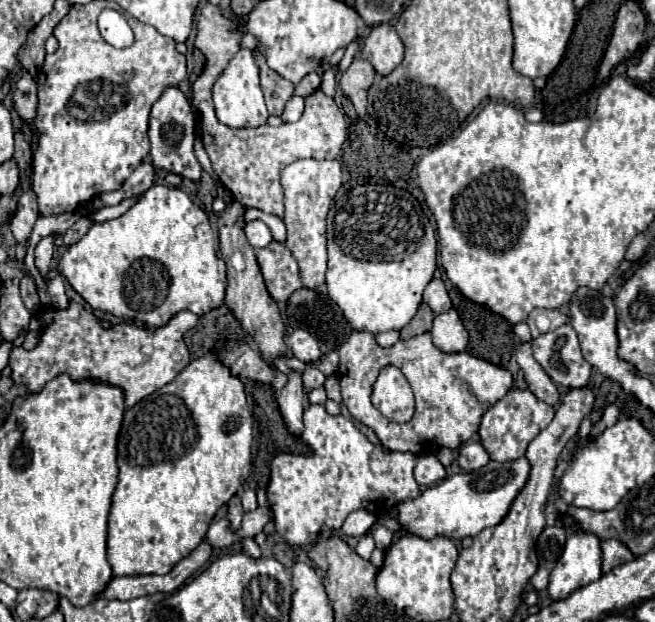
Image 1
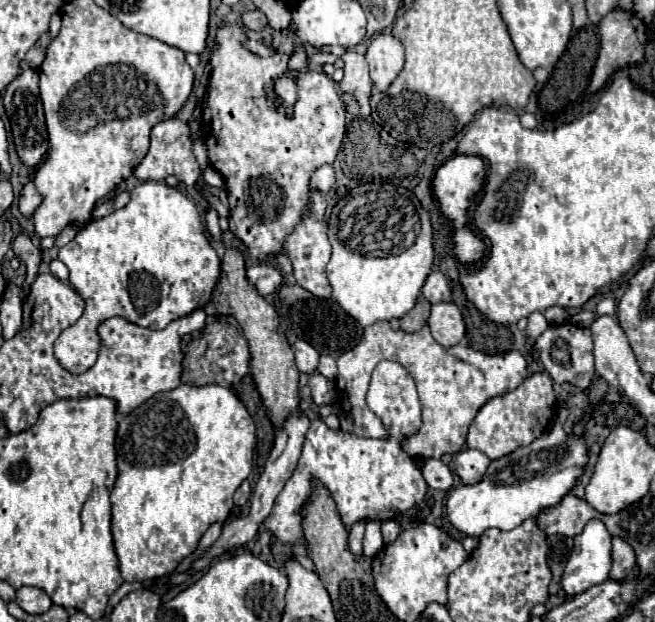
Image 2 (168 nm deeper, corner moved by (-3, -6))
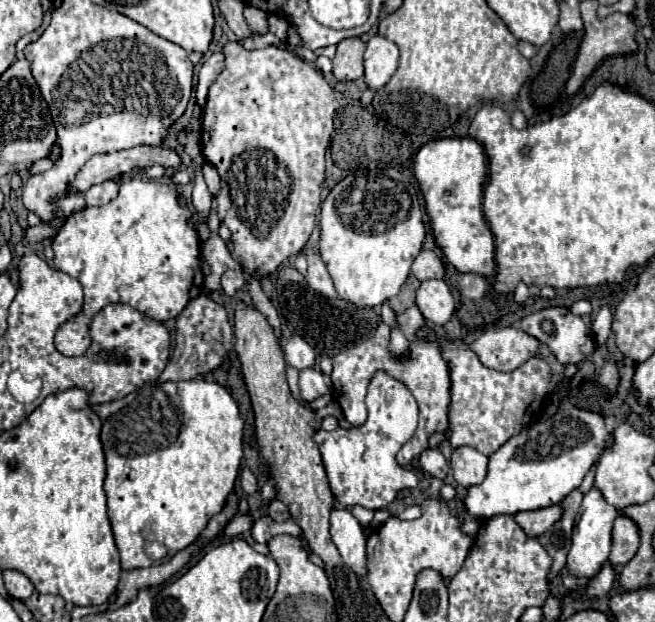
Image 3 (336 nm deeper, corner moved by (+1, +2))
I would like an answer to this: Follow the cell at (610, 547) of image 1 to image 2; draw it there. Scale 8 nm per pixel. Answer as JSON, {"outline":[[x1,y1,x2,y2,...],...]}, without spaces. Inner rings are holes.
{"outline":[[613,538,613,568,609,578,623,580,627,574,635,570,635,552,623,538]]}

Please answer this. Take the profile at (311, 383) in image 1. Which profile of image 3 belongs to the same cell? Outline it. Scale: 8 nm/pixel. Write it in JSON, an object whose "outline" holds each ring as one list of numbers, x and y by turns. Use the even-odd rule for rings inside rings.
{"outline":[[305,368,299,374,299,388,301,388,303,400,313,402,315,398,331,392,331,378,317,368]]}

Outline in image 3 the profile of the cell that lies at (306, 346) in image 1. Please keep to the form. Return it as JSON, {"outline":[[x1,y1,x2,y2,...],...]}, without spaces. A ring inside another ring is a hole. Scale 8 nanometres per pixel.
{"outline":[[291,336,285,342,283,352,285,352,287,364,297,370,303,370,303,368,309,368,315,364,315,350,301,336]]}

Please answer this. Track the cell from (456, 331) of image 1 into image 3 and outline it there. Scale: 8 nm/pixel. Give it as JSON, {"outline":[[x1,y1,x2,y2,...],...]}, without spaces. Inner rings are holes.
{"outline":[[425,280,417,290,417,306,431,324,447,324,455,312,455,300,443,280]]}

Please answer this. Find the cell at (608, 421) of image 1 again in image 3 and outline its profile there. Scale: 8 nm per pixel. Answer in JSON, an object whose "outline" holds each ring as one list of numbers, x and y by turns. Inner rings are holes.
{"outline":[[575,490,573,494,569,494,563,500,563,504,565,504,563,518,559,522,555,522,543,536,539,536,539,542,543,544,543,548,553,558,549,580,553,580,561,572,561,568,565,566,565,558,567,558,569,546,571,546,571,530,573,530,573,524,575,524,575,514,579,510,581,496,583,494,579,490]]}

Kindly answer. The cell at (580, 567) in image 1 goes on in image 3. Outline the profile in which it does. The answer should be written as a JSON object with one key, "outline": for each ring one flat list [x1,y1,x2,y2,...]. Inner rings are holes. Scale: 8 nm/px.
{"outline":[[591,488,585,494,581,510,577,514,577,520,575,520,573,544,571,544,571,550,567,556,569,574,573,574,577,578,593,578,597,574,597,570,601,570,601,566,605,564,609,550,611,550,611,528,613,528,615,518,617,518,617,510,603,500,599,490]]}

